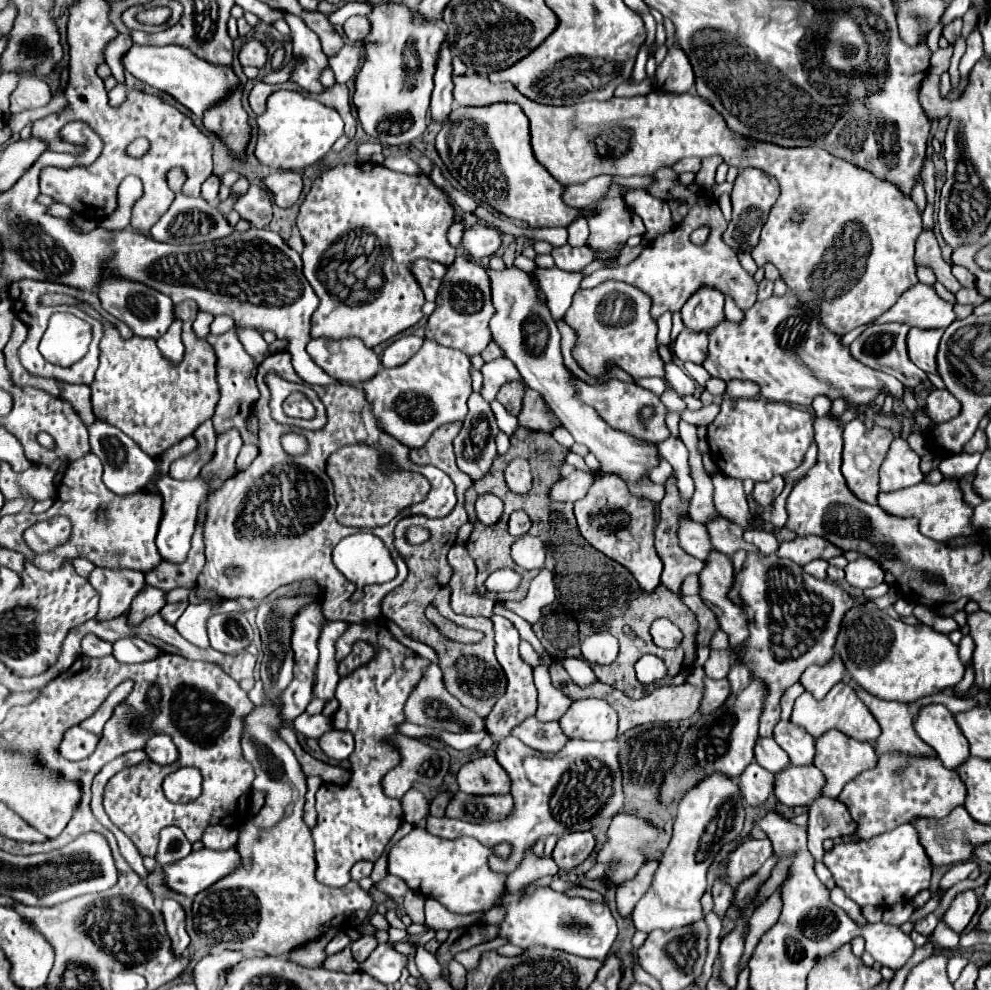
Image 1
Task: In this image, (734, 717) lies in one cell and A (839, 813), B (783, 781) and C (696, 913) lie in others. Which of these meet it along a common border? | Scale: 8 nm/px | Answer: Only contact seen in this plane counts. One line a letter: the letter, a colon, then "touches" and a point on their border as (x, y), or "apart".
A: apart
B: apart
C: touches (705, 779)

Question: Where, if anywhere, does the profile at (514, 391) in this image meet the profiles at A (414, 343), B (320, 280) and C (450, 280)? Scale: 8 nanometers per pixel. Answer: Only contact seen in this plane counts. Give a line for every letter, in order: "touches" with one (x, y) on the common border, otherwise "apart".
A: apart
B: apart
C: apart

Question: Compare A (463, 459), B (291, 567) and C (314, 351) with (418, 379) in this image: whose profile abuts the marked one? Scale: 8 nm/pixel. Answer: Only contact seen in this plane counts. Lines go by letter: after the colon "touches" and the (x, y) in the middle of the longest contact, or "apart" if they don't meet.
A: touches (467, 406)
B: touches (376, 422)
C: touches (372, 377)

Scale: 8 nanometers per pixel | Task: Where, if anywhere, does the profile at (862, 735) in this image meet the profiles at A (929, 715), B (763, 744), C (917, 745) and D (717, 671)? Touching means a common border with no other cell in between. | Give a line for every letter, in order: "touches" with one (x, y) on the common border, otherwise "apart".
A: apart
B: apart
C: touches (870, 712)
D: apart

